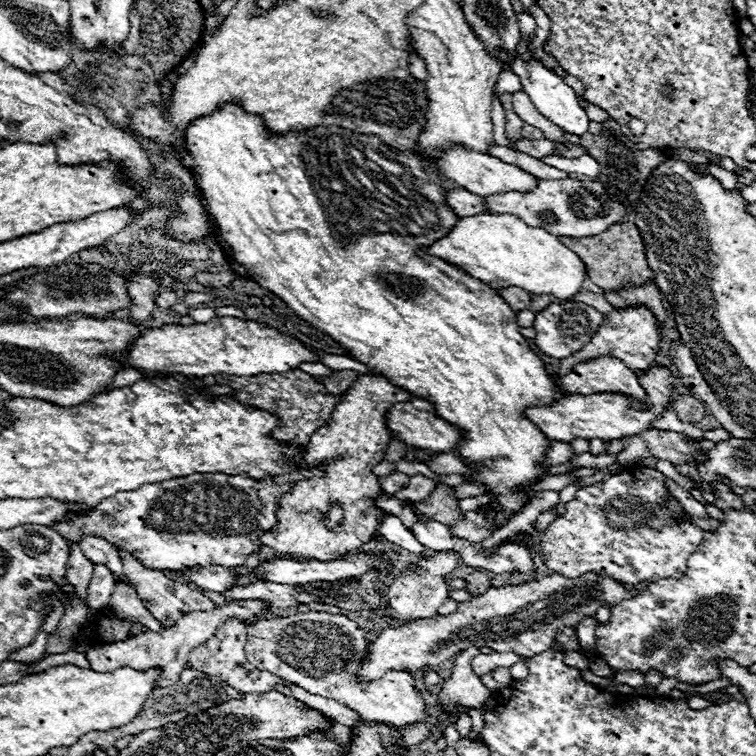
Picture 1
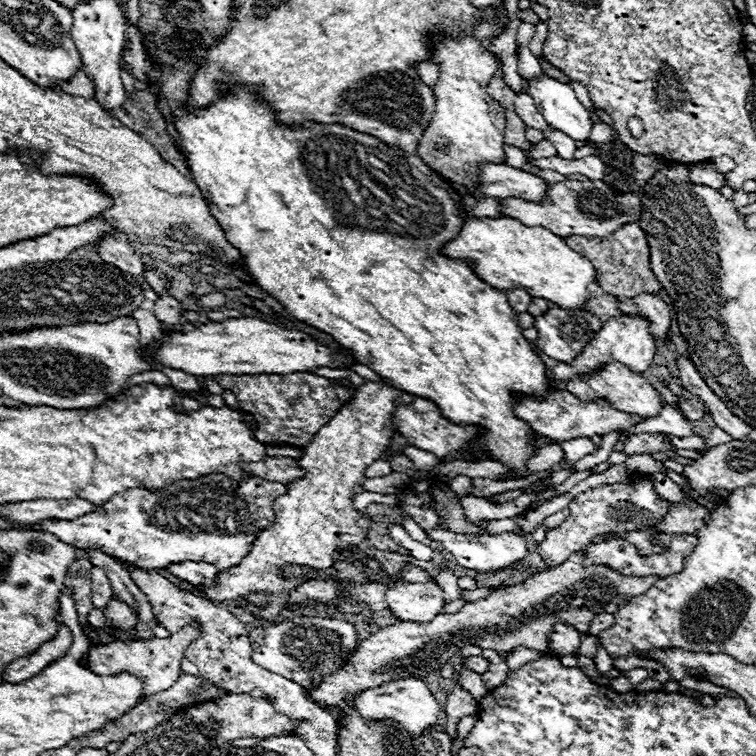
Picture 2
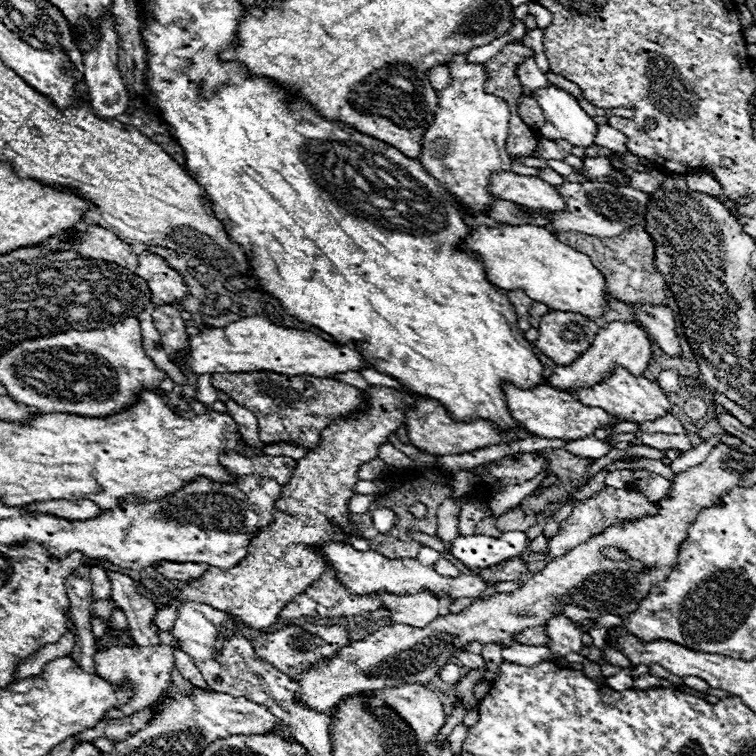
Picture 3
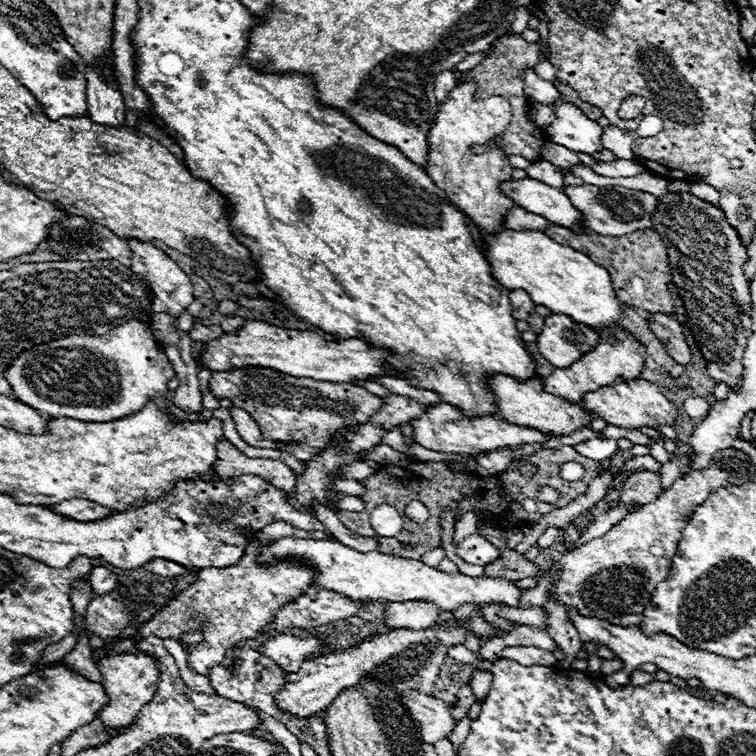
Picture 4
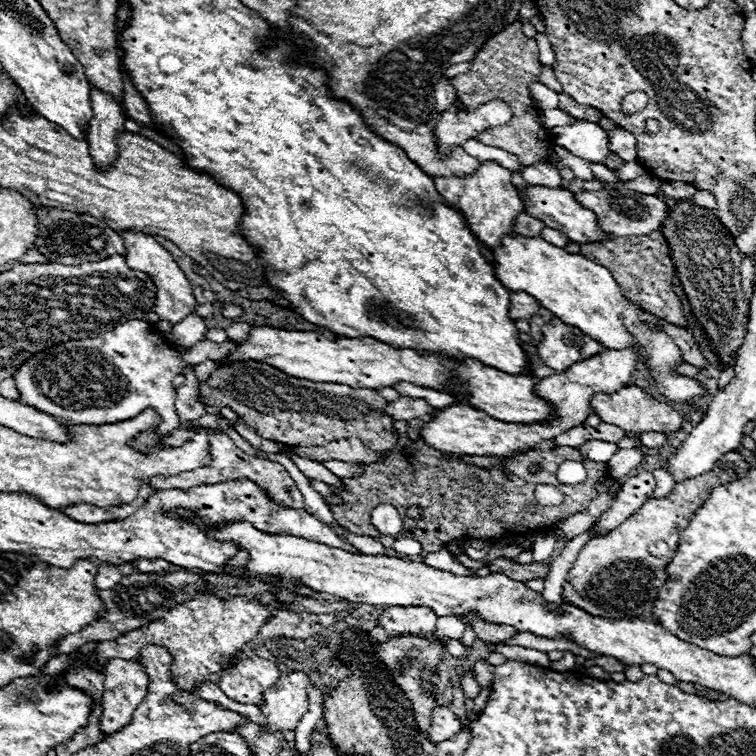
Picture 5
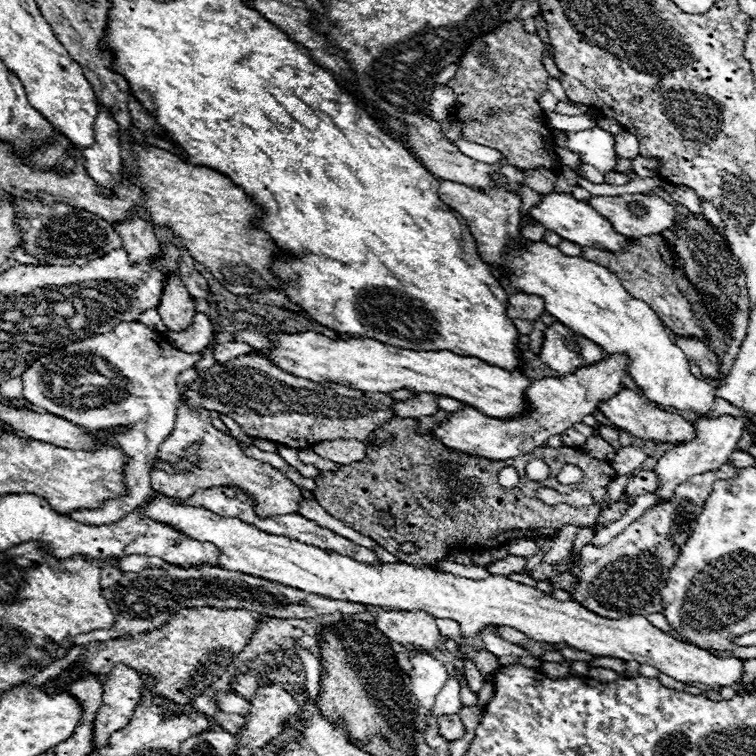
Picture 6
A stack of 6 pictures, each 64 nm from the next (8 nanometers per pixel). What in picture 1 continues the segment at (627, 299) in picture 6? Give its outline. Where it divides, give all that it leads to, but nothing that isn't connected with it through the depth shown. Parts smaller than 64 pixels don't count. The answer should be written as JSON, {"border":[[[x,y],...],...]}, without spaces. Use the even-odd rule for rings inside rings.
{"border":[[[476,214],[460,218],[446,238],[428,248],[428,254],[452,262],[494,290],[516,286],[530,294],[550,294],[560,302],[574,300],[574,294],[582,290],[582,282],[586,280],[586,264],[578,254],[568,250],[558,236],[542,228],[526,226],[512,214]]]}

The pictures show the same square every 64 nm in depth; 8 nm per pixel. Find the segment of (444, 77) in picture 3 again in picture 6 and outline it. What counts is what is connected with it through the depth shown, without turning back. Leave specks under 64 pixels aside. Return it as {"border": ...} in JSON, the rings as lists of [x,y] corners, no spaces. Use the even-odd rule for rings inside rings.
{"border":[[[436,86],[432,90],[432,98],[430,98],[430,106],[428,106],[428,114],[436,120],[436,122],[442,122],[450,110],[454,108],[454,92],[448,88],[448,86]]]}

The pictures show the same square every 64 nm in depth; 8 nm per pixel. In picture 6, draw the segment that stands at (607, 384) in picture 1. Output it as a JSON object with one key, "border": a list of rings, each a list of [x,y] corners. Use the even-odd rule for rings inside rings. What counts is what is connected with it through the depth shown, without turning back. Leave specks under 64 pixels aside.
{"border":[[[624,388],[622,392],[618,392],[616,396],[612,396],[608,402],[600,402],[598,408],[612,424],[616,424],[620,430],[630,432],[632,436],[644,440],[644,442],[670,442],[670,444],[684,444],[696,438],[696,428],[694,424],[690,424],[688,420],[684,420],[678,414],[660,410],[658,406],[652,406],[650,402],[646,402],[644,396],[640,396],[636,390],[628,390]]]}

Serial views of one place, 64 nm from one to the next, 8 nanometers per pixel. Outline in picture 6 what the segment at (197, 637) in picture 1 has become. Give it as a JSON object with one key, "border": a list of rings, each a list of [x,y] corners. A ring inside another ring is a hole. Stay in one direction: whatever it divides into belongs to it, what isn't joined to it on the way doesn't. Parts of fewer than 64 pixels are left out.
{"border":[[[118,664],[102,682],[104,694],[94,720],[94,750],[108,746],[114,732],[128,726],[142,694],[142,678],[132,668]]]}

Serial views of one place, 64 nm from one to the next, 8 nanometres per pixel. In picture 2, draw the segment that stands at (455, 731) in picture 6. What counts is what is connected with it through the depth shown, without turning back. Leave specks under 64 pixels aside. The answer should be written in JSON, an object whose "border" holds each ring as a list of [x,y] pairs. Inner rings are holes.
{"border":[[[416,678],[394,680],[394,682],[388,682],[388,684],[364,690],[360,694],[348,696],[346,702],[352,704],[354,708],[358,708],[360,714],[368,720],[392,718],[392,720],[400,722],[412,736],[420,736],[424,730],[432,728],[438,722],[438,712],[440,712],[440,706],[438,706],[434,694],[426,688],[424,682],[420,682]]]}

